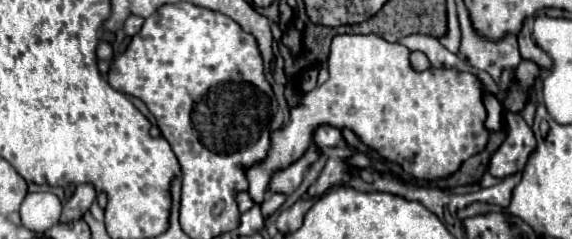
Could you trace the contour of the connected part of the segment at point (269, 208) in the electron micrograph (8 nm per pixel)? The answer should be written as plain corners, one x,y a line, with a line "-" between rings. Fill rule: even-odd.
268,191
265,195
264,202
260,205
262,215
265,219
275,213
285,202
285,197
283,193
274,193

